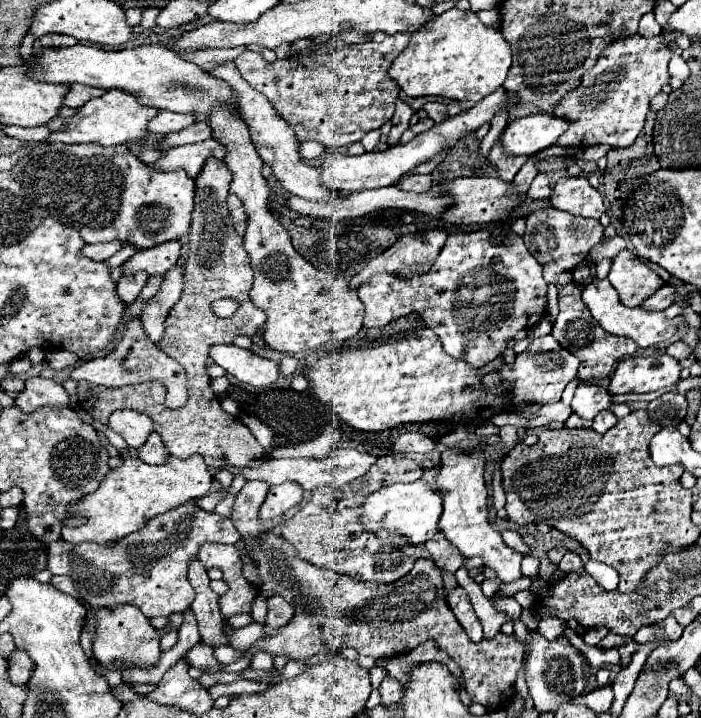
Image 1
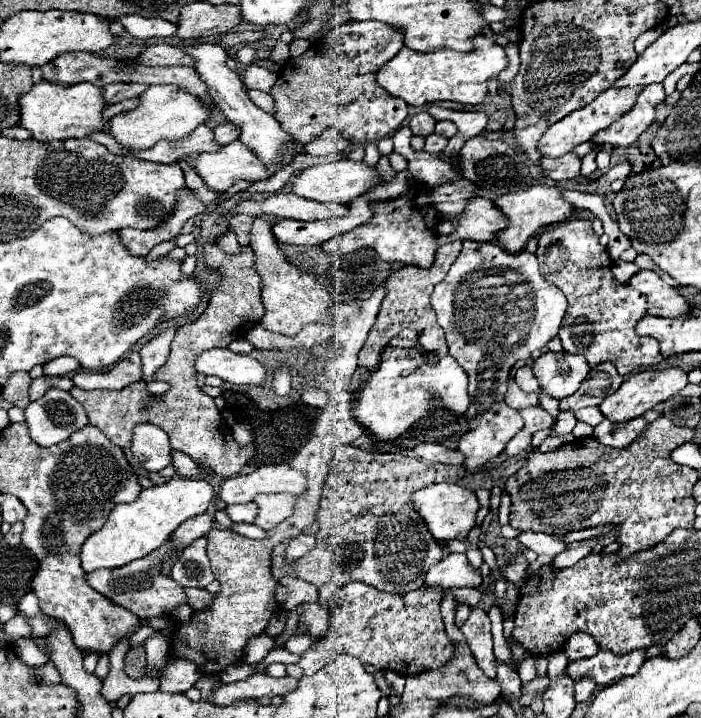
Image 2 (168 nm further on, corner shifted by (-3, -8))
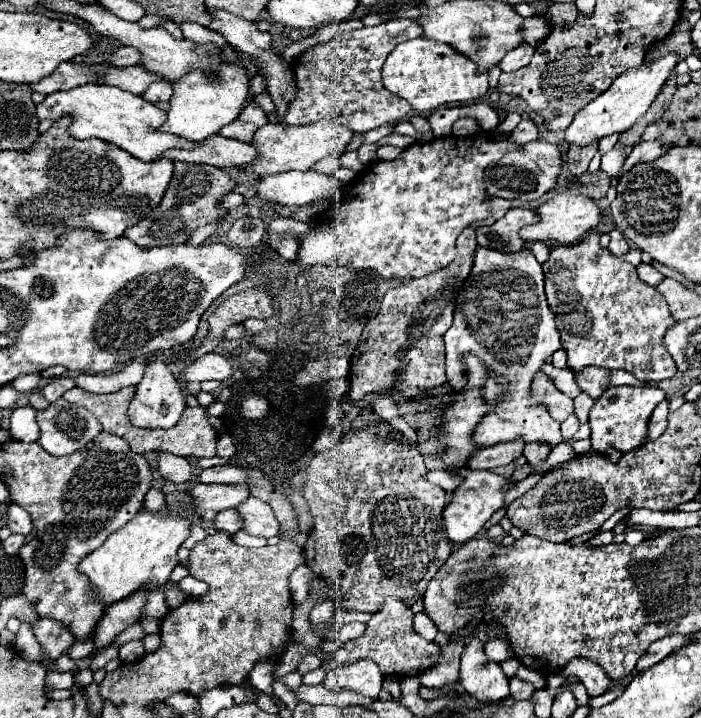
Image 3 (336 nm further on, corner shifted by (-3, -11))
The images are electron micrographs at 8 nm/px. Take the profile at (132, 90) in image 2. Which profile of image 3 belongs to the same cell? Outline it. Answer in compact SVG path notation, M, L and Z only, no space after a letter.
M161 80L161 82L153 82L147 92L143 92L143 98L149 100L149 102L161 102L161 100L169 100L171 96L171 88L169 88L169 82L167 80Z

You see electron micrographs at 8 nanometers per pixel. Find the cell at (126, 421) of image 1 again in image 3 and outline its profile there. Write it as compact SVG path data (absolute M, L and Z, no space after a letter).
M157 450L157 470L165 480L171 482L191 480L191 464L185 458L165 450Z

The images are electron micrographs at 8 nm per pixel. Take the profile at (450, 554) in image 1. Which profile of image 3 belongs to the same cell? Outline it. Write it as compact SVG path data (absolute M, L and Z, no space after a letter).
M511 678L509 688L511 688L513 700L529 700L535 694L535 686L531 682L525 682L525 680L519 680L519 678Z

